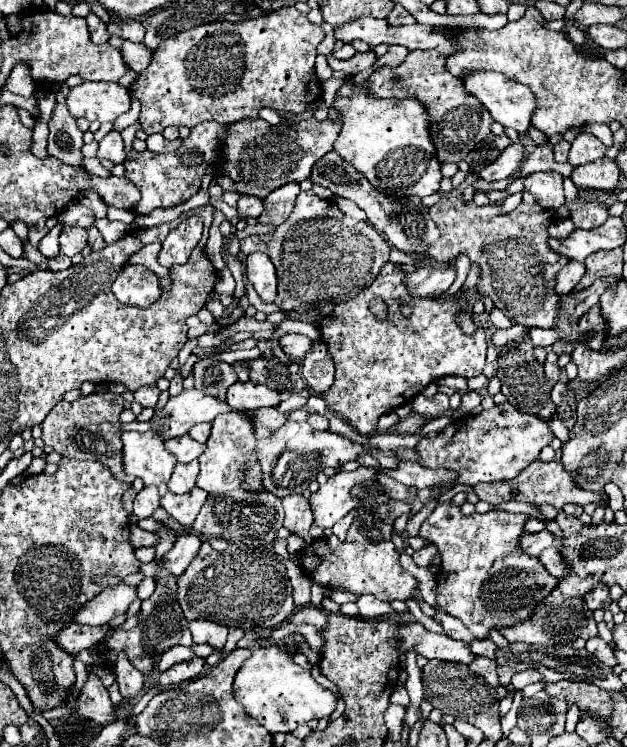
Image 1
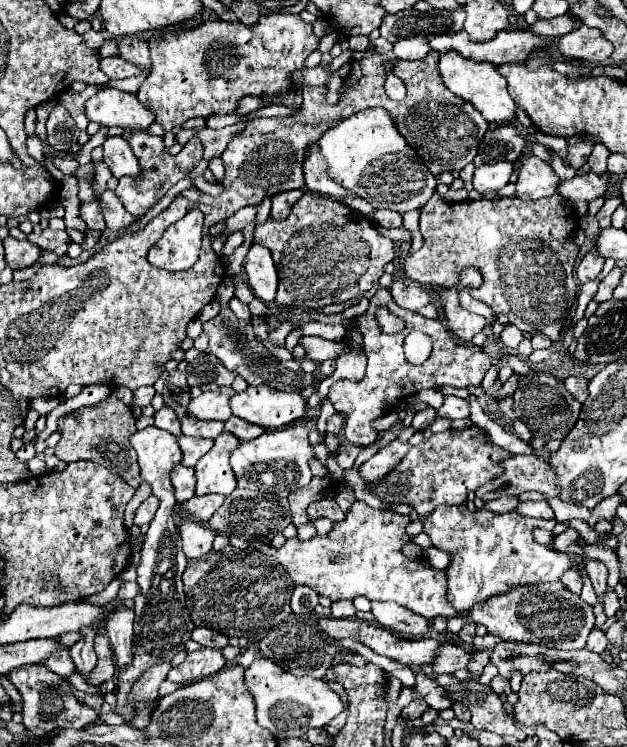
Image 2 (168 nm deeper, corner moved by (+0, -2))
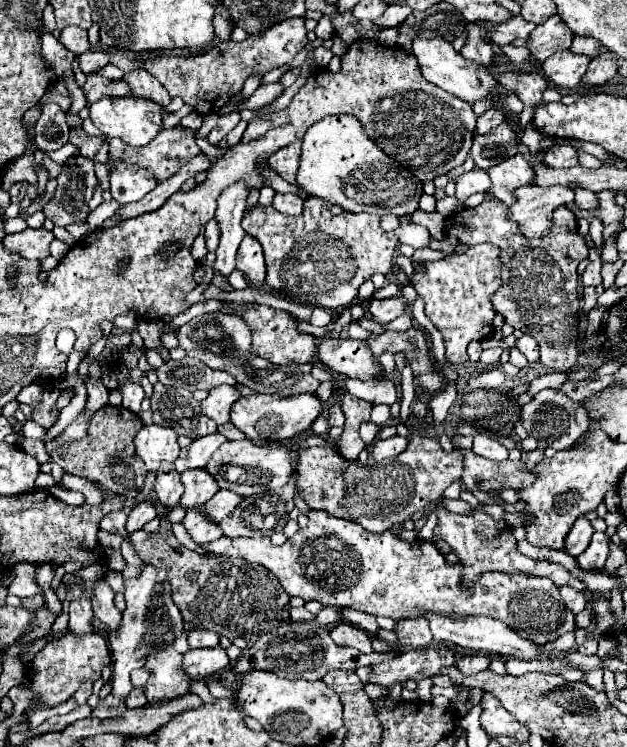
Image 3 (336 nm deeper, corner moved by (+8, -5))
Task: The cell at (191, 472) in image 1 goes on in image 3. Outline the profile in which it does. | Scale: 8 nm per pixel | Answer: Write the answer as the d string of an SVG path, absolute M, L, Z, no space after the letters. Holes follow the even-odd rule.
M169 462L161 464L157 470L157 478L155 478L155 494L157 494L159 502L163 506L175 508L175 506L179 506L181 492L183 492L183 488L181 488L179 472Z

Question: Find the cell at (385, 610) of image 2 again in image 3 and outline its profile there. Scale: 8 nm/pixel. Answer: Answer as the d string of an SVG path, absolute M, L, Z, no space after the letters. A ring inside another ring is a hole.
M405 618L397 624L397 636L399 646L405 650L421 650L427 648L433 640L429 624L425 624L425 618Z

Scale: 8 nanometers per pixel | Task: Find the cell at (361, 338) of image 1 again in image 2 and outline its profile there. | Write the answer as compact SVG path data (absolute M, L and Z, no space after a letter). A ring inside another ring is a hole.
M381 287L377 293L369 299L369 307L363 315L355 317L351 321L351 327L357 327L363 337L363 353L367 357L367 373L361 381L349 381L339 379L329 389L329 399L335 405L339 413L345 417L343 435L349 443L355 445L371 445L379 439L379 433L373 429L373 421L389 411L393 411L403 399L415 395L421 389L439 389L441 385L453 385L453 387L469 387L479 385L483 375L491 367L491 357L475 345L463 345L459 343L443 325L441 319L427 319L415 311L407 311L399 305L395 305L395 299L391 297L389 289ZM387 307L395 315L399 315L407 327L399 335L383 335L377 321L375 321L375 309ZM409 331L423 331L433 341L433 353L423 365L411 365L407 363L403 355L403 339L409 335Z

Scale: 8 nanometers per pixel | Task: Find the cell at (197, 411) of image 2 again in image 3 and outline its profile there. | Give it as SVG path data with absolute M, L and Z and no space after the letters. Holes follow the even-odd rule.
M217 386L209 392L209 396L201 402L203 412L213 418L217 424L229 422L231 406L241 398L241 392L235 386Z

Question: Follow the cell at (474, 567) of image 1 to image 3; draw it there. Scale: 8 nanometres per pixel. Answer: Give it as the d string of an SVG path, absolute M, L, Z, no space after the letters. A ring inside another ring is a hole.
M443 506L437 508L437 516L439 516L439 522L437 522L435 534L443 542L447 542L453 548L455 554L459 554L461 564L463 564L463 572L465 572L463 584L467 588L483 572L495 570L495 572L529 572L533 576L551 578L557 586L571 586L571 588L575 588L579 592L587 590L587 586L577 576L573 576L569 570L565 570L563 566L553 564L553 562L537 562L537 560L531 560L531 558L519 554L517 546L515 546L517 540L513 538L509 526L505 526L503 520L493 520L491 516L487 516L481 510L475 510L471 514L451 514Z

